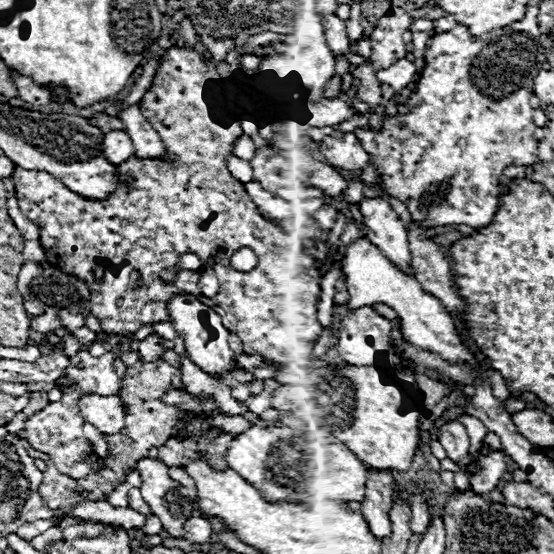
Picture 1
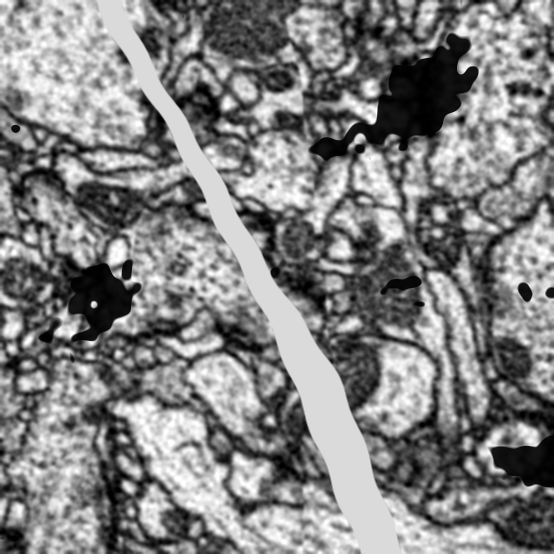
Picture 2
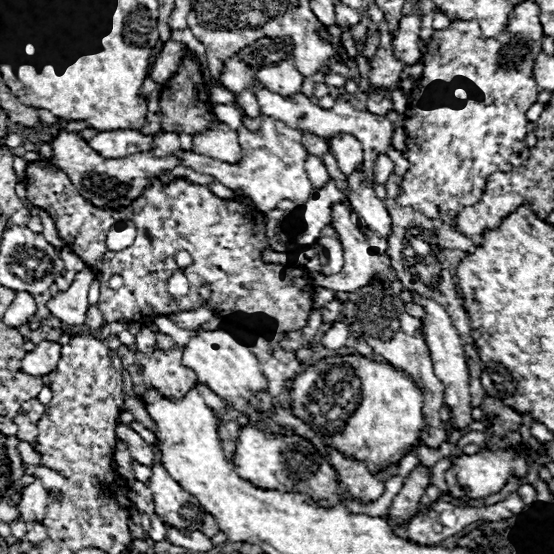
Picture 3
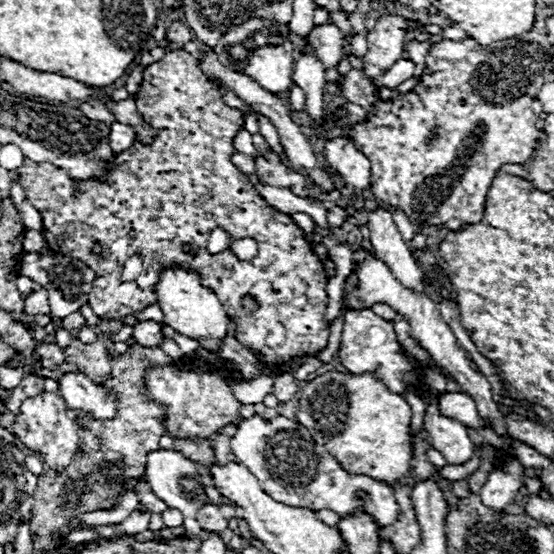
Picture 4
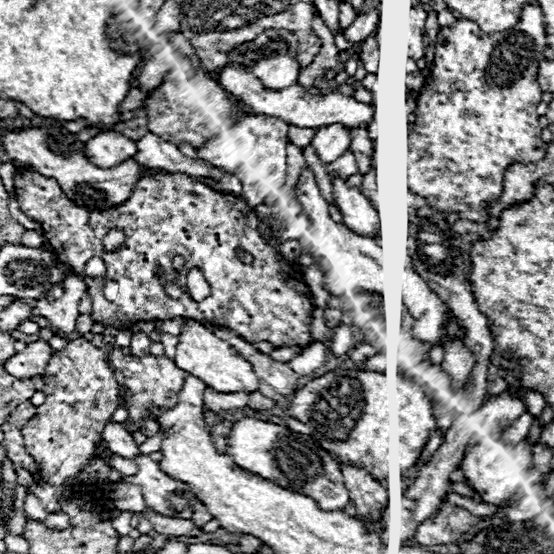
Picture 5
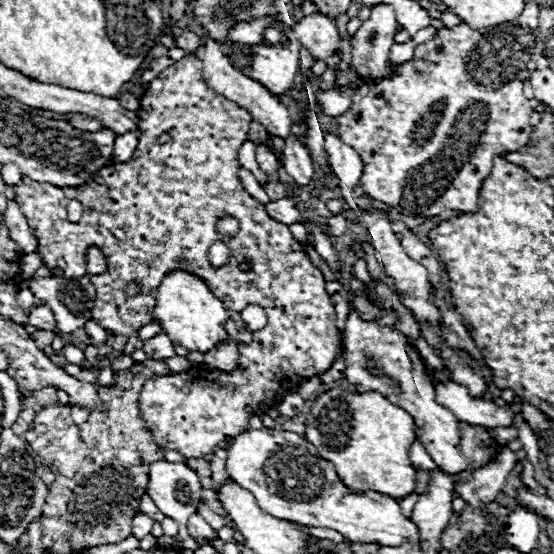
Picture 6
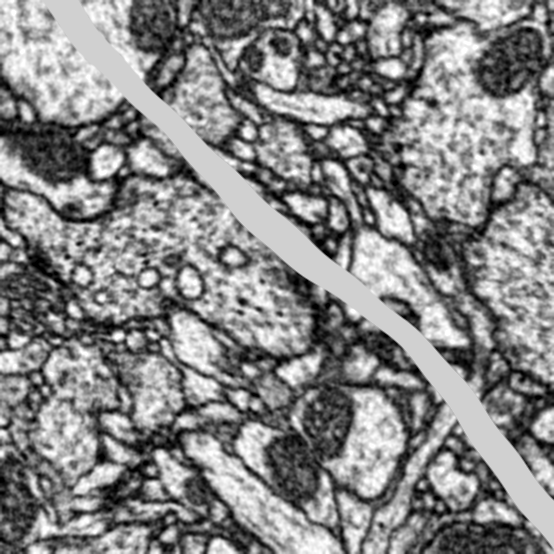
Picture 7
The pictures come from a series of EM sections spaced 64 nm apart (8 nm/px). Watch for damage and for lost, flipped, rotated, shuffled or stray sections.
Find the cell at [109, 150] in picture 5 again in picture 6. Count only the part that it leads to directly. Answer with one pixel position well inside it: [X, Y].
[126, 144]

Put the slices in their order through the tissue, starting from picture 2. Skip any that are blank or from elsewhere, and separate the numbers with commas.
2, 3, 5, 7, 1, 4, 6

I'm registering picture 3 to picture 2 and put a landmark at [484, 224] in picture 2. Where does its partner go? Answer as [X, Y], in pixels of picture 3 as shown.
[461, 242]

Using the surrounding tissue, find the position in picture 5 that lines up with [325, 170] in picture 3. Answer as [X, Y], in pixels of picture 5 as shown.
[306, 156]

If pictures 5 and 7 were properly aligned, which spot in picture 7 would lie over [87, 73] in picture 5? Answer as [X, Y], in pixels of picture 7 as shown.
[97, 80]

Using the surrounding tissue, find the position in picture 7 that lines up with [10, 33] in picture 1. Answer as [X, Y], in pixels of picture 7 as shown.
[9, 38]

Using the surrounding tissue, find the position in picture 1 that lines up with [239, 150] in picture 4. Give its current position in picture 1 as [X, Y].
[241, 158]

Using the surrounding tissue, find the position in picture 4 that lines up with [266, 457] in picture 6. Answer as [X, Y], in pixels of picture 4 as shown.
[265, 442]

